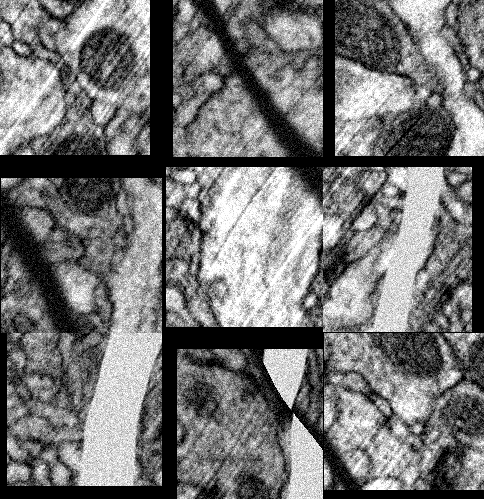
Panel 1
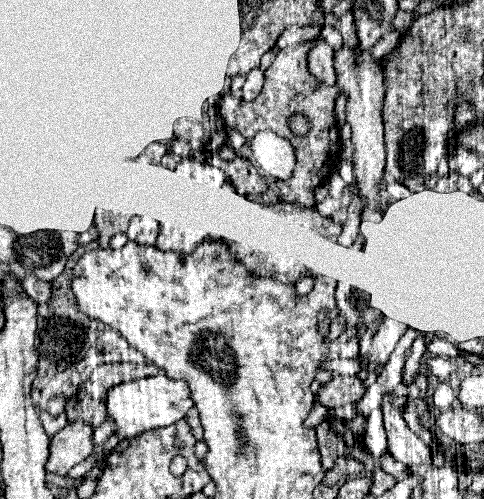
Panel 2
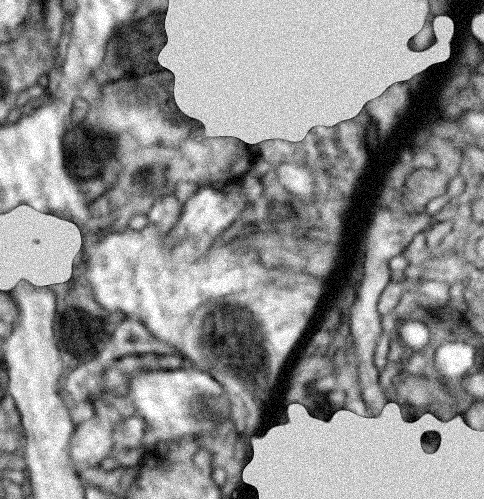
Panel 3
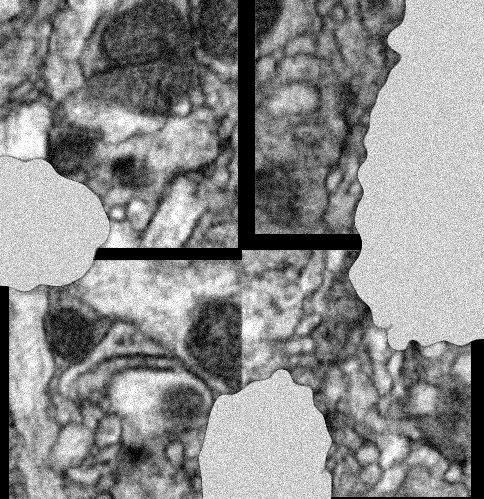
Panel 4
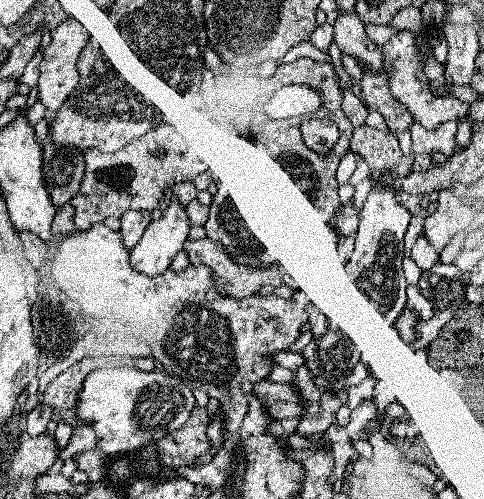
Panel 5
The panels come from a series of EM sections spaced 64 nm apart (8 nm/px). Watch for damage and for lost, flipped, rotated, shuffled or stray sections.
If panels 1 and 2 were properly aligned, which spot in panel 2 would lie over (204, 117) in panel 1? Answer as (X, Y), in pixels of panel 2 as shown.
(311, 322)

